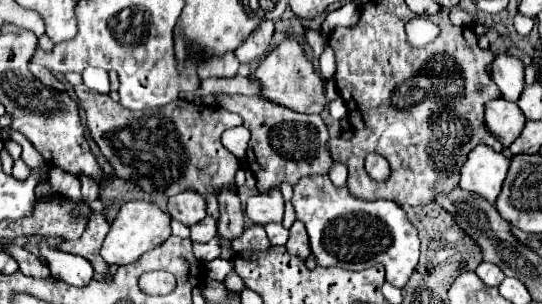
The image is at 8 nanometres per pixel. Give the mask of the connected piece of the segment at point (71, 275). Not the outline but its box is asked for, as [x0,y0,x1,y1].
[40,241,94,287]

